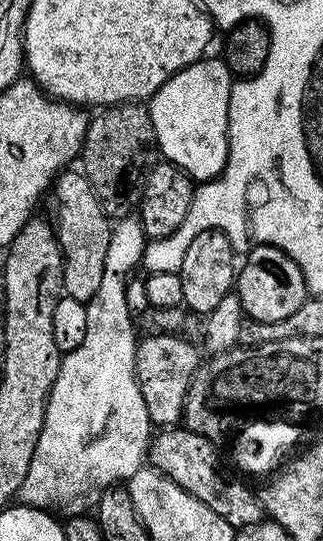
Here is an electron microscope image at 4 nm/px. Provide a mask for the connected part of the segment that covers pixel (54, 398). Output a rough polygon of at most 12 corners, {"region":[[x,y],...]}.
{"region":[[114,224],[85,341],[62,356],[20,504],[97,507],[153,424],[127,304],[148,241]]}

